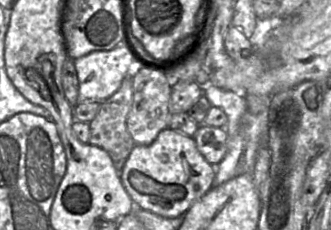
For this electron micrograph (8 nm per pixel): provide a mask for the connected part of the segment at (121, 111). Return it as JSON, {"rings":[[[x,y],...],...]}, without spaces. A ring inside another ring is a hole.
{"rings":[[[127,75],[119,89],[101,102],[96,116],[89,122],[88,143],[105,150],[119,173],[135,146],[126,125],[132,95],[132,77]]]}

